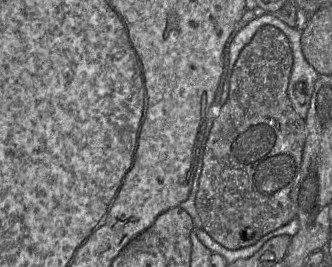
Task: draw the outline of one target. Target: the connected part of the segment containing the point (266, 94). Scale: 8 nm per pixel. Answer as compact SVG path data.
M272 25L261 27L236 61L229 63L228 96L205 140L195 206L202 228L223 247L237 250L254 245L264 235L296 218L290 193L300 173L307 128L288 97L293 54L287 36L280 29Z

